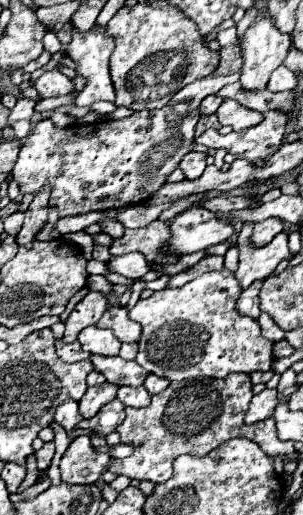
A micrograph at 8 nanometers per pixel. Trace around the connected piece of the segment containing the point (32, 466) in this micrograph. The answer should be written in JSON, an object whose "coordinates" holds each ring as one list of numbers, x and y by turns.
{"coordinates":[[32,454,32,456,28,456,28,476,26,476,24,482,20,484,18,492,24,492,26,488,30,488,30,486,38,480,38,476,40,476,40,472,38,472,38,468,36,468,36,458,34,458,34,454]]}

